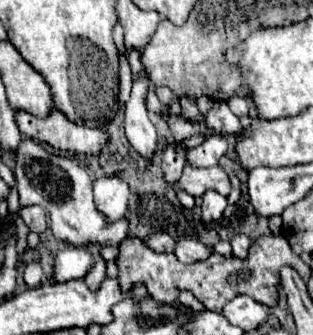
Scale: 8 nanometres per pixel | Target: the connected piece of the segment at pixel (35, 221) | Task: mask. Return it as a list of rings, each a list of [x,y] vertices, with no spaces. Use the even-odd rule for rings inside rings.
[[[31,205],[31,207],[21,209],[19,215],[23,217],[23,221],[27,223],[27,227],[33,233],[37,233],[37,235],[45,233],[45,229],[47,229],[47,213],[45,213],[45,209],[41,209],[39,205]]]

